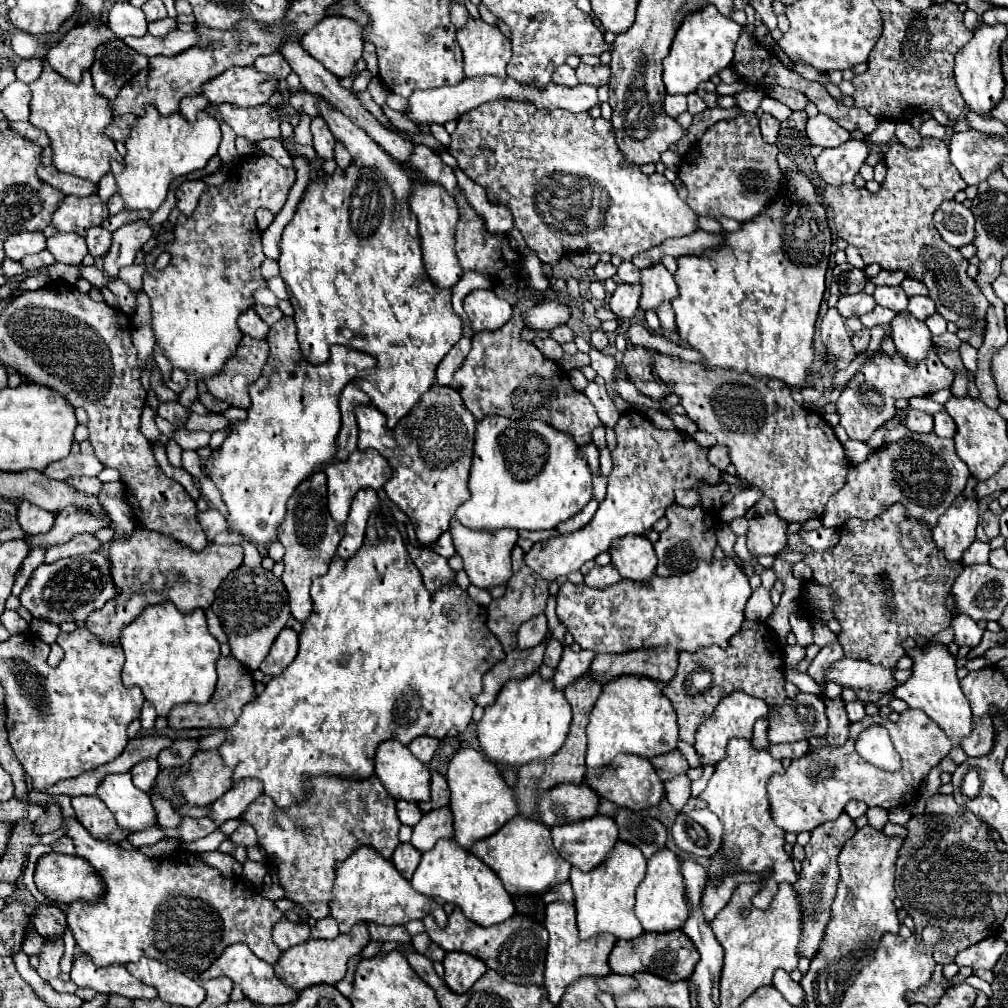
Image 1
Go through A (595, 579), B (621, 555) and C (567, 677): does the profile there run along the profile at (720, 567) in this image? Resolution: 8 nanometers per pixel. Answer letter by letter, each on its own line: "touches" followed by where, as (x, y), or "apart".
A: touches (600, 588)
B: touches (637, 581)
C: touches (590, 649)

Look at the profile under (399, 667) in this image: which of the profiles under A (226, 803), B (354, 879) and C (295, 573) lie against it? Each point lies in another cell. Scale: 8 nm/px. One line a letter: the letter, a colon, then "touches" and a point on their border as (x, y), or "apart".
A: touches (253, 778)
B: apart
C: touches (310, 587)

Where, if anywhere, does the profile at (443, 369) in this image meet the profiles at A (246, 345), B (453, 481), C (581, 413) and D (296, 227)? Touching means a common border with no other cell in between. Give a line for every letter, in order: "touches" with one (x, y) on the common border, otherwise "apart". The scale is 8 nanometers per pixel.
A: apart
B: touches (441, 384)
C: touches (462, 362)
D: touches (444, 358)

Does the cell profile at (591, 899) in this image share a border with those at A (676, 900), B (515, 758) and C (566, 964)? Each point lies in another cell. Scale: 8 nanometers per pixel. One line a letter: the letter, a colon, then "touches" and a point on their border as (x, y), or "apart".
A: touches (634, 898)
B: apart
C: touches (591, 937)

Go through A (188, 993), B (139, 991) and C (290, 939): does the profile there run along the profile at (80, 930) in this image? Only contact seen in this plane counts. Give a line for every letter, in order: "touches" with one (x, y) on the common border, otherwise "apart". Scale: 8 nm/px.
A: touches (163, 964)
B: touches (95, 963)
C: touches (271, 934)

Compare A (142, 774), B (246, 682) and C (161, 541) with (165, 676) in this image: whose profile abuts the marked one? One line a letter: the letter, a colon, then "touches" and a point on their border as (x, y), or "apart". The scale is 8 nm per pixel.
A: apart
B: touches (200, 703)
C: touches (154, 604)

